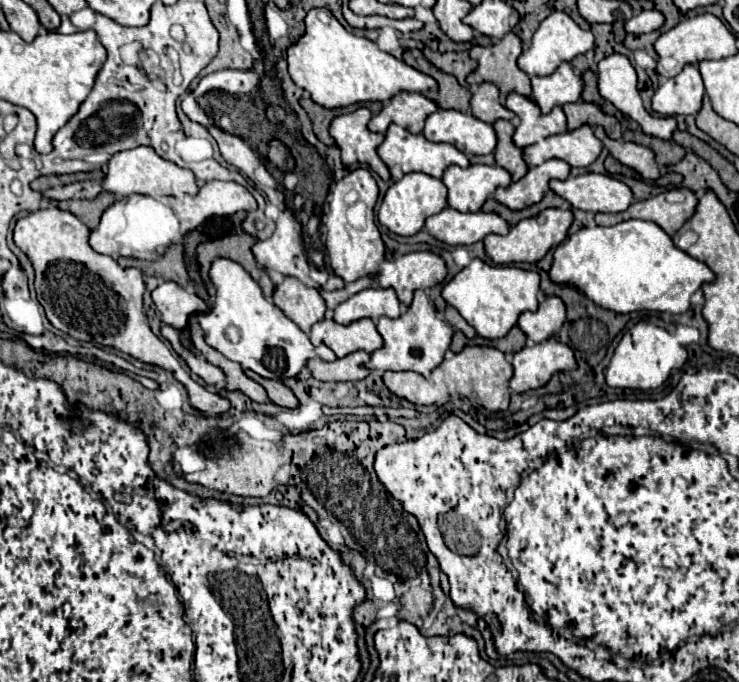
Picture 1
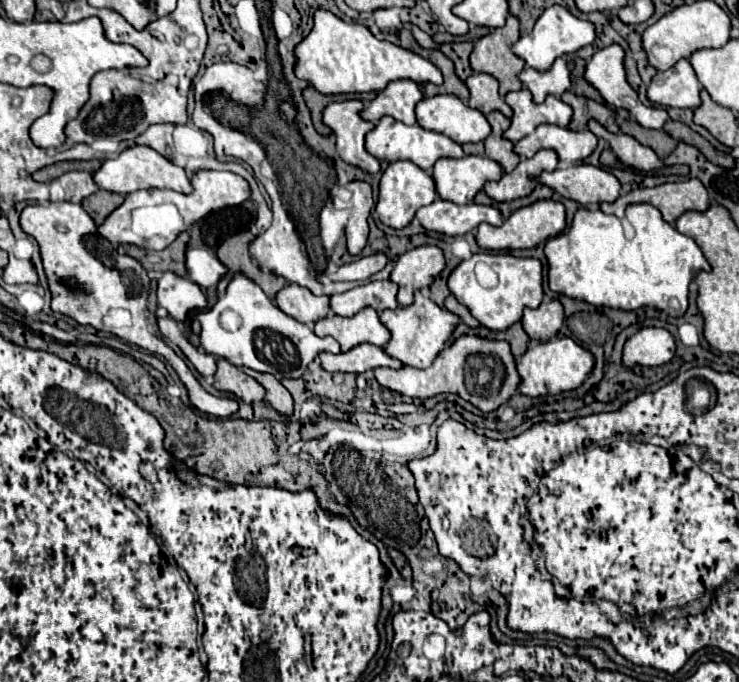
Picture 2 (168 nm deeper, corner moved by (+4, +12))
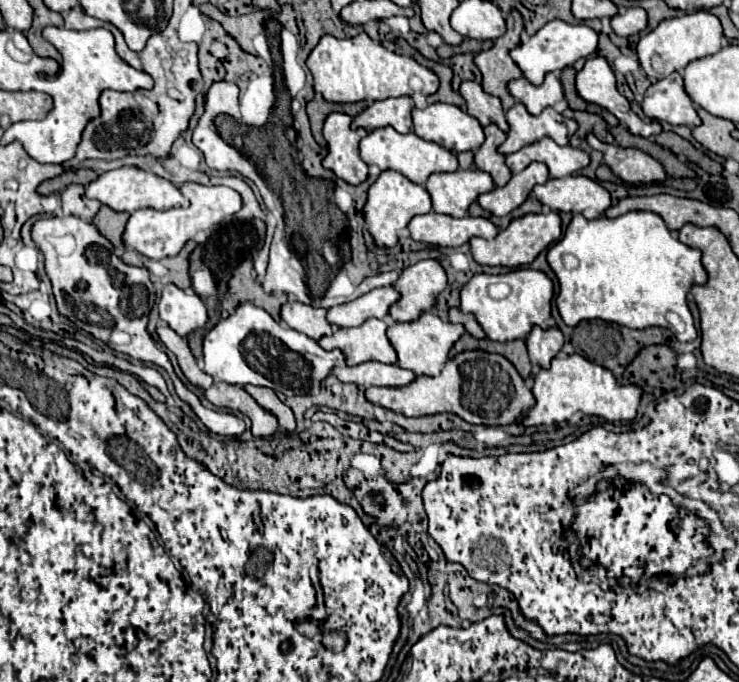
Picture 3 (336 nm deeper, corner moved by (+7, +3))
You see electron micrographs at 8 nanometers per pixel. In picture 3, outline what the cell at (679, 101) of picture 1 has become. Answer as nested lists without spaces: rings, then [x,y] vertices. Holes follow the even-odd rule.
[[[671,73],[669,77],[655,81],[643,101],[643,113],[649,119],[667,121],[671,125],[687,125],[697,127],[701,123],[691,97],[685,91],[683,77],[679,73]]]

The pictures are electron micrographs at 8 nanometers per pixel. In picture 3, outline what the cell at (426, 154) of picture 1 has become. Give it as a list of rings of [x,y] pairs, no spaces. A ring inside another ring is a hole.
[[[381,127],[381,129],[371,131],[359,143],[359,151],[361,151],[361,159],[367,165],[377,165],[383,171],[385,169],[399,171],[407,179],[411,179],[413,183],[419,183],[419,185],[423,185],[431,173],[437,173],[437,171],[457,171],[459,169],[457,157],[451,151],[447,151],[445,147],[441,147],[437,143],[431,143],[431,141],[425,141],[425,139],[417,137],[415,133],[401,135],[401,133],[397,133],[395,129],[389,129],[389,127]]]

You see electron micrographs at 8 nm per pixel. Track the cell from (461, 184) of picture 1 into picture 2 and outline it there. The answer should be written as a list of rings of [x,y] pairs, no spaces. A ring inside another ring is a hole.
[[[464,156],[464,158],[440,158],[434,164],[436,192],[442,200],[454,204],[468,204],[482,190],[484,182],[500,180],[502,168],[490,158]]]

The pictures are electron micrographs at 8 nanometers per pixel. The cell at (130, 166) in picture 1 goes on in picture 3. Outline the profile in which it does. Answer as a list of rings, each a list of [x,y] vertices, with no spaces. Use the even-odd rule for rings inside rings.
[[[129,165],[99,175],[93,183],[87,185],[87,197],[101,201],[103,205],[107,205],[115,211],[127,211],[127,213],[133,213],[133,211],[143,209],[143,207],[171,209],[171,207],[189,205],[189,201],[181,195],[181,191],[171,181],[167,181],[163,177],[157,177],[149,171],[143,171],[139,167],[129,167]]]

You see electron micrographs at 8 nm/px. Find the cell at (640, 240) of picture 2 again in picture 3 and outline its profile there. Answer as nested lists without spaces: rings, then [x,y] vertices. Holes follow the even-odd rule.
[[[629,211],[615,219],[599,217],[593,221],[577,213],[565,235],[549,247],[547,261],[559,279],[555,303],[567,325],[575,327],[579,321],[603,319],[631,329],[671,329],[665,313],[675,311],[685,321],[685,331],[675,331],[675,337],[679,341],[693,341],[697,337],[685,297],[695,283],[707,281],[701,251],[683,245],[657,213]]]

